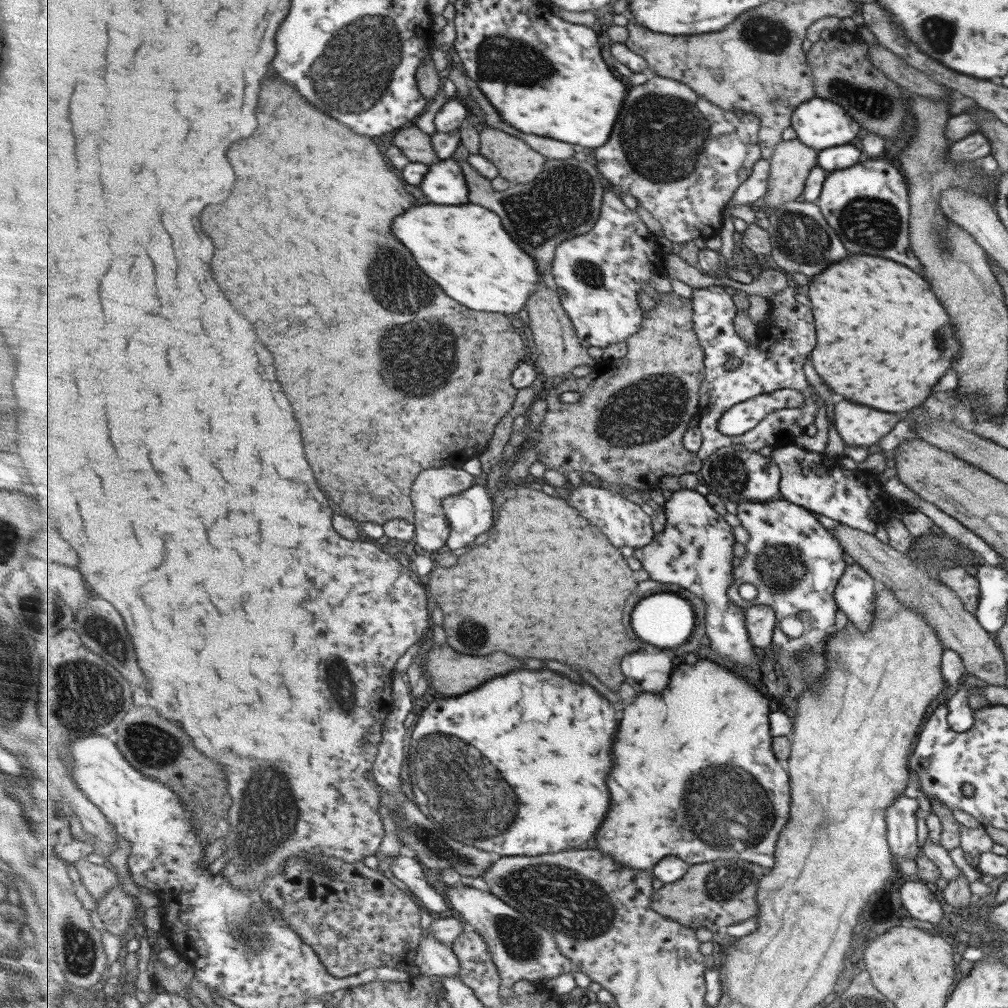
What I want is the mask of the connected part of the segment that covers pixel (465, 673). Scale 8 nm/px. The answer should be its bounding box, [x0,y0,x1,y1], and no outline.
[426,645,526,696]

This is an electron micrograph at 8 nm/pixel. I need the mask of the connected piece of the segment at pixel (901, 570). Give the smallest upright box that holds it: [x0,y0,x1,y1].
[832,523,1007,686]

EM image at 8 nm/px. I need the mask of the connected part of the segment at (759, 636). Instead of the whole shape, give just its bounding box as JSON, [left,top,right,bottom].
[746,605,779,648]

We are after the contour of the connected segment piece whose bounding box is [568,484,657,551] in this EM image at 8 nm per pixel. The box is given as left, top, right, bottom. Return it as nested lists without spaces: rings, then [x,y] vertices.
[[[582,485],[574,489],[568,502],[578,508],[586,518],[590,518],[596,526],[600,526],[602,530],[606,530],[606,534],[610,536],[610,540],[616,546],[628,546],[635,551],[649,546],[657,538],[654,524],[652,524],[652,516],[648,512],[644,512],[644,508],[632,500],[628,500],[626,496],[619,493],[619,488],[596,487],[592,485]]]

